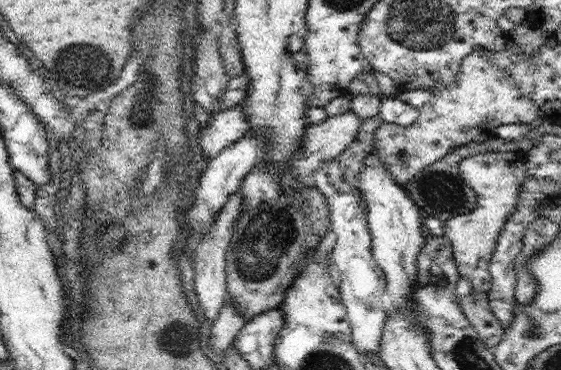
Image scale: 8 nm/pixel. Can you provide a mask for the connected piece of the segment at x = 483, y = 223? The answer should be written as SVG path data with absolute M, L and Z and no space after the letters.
M513 151L479 153L464 158L459 163L459 170L466 183L476 192L477 203L470 213L443 222L444 236L450 239L458 274L470 281L475 293L488 292L491 289L491 277L486 269L494 253L498 234L518 204L520 188L526 179L526 155Z

